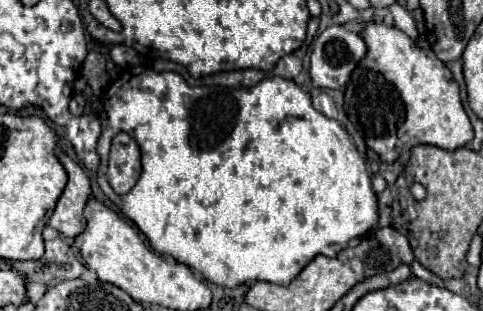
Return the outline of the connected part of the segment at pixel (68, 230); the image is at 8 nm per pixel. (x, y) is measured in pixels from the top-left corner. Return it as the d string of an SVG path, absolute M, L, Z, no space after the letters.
M60 154L60 162L68 174L68 184L62 196L58 198L56 210L50 218L50 226L68 238L74 238L86 226L82 212L92 190L86 172L76 160L72 160L68 154Z

